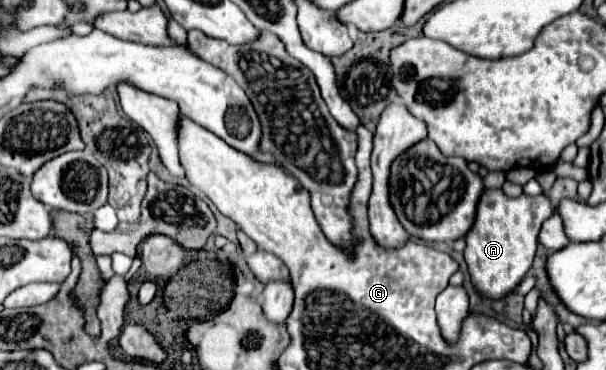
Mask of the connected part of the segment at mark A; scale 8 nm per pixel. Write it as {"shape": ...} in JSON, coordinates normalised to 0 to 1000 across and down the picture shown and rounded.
{"shape":[[[797,514],[787,551],[784,605],[777,611],[777,627],[771,627],[767,638],[767,708],[774,719],[781,768],[790,778],[797,800],[827,805],[860,762],[860,751],[876,724],[893,605],[909,578],[913,557],[896,524],[860,524],[853,535],[843,535],[830,514]]]}

